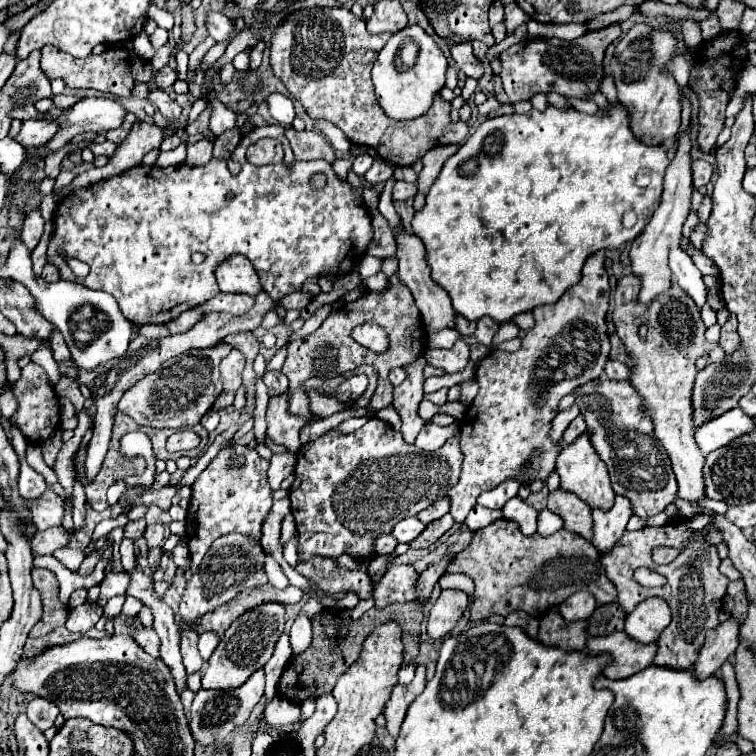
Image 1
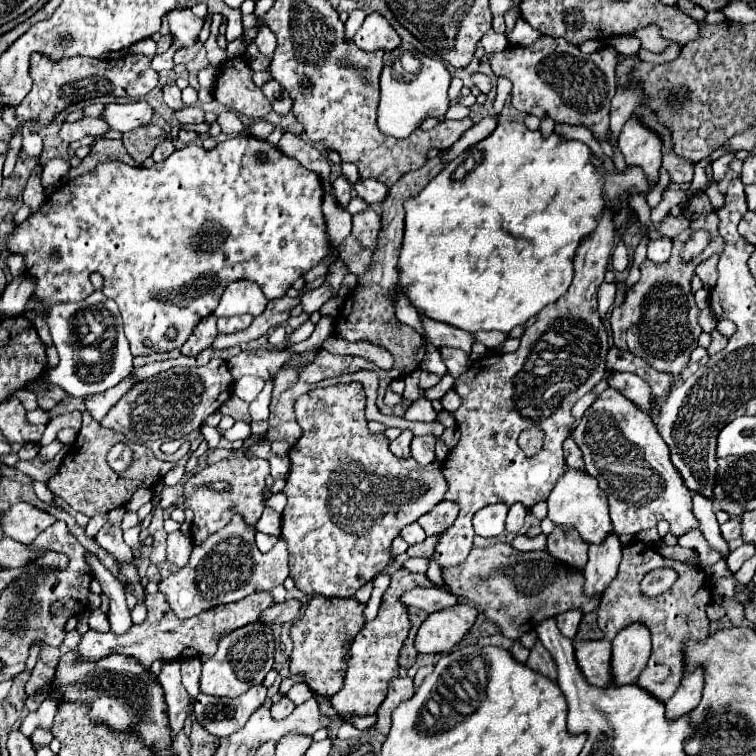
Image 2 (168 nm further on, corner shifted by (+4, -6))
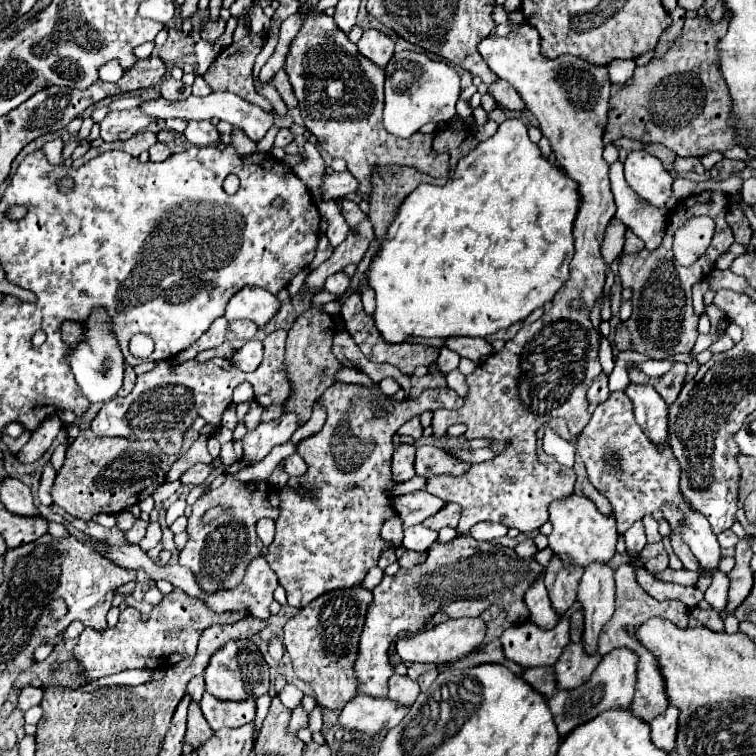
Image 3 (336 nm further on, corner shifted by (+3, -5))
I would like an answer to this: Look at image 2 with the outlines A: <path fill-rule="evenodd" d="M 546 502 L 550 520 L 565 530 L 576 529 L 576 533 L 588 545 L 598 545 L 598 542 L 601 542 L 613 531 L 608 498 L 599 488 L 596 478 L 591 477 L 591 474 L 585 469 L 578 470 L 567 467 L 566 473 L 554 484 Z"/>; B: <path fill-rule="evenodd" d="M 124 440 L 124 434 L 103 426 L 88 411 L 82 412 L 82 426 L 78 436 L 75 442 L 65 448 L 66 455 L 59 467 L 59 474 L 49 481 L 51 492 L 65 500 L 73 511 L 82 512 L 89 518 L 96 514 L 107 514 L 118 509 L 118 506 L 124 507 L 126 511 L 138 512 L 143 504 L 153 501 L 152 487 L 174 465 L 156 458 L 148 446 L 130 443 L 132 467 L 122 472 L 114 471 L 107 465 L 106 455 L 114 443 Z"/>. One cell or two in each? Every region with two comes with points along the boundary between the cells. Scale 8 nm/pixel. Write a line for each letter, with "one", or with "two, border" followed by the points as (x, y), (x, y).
A: one
B: two, border (151, 488), (139, 487), (124, 506)

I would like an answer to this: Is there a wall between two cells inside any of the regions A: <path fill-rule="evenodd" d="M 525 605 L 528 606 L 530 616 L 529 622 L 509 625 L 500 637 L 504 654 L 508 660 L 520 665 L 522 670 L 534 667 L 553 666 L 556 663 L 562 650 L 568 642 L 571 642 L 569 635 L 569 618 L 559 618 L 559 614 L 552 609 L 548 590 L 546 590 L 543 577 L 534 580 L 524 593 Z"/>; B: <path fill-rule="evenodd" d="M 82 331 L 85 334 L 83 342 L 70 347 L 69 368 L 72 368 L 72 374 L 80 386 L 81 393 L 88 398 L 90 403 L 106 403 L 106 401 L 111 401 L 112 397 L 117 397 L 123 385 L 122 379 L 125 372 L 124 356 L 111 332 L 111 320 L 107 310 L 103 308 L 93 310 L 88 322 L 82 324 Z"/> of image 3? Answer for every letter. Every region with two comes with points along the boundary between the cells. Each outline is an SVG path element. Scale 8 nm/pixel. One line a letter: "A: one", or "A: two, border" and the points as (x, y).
A: two, border (559, 618), (551, 629), (542, 628), (530, 621)
B: one

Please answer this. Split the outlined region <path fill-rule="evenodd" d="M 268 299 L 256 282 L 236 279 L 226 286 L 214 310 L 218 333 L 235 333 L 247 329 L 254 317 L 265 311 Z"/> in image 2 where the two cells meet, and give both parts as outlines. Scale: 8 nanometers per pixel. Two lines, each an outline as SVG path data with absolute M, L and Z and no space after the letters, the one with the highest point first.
M236 279L226 286L214 310L215 317L231 317L240 314L251 314L258 317L265 311L268 299L256 282L247 279Z
M240 314L231 317L216 317L218 333L235 333L247 329L254 317L251 314Z

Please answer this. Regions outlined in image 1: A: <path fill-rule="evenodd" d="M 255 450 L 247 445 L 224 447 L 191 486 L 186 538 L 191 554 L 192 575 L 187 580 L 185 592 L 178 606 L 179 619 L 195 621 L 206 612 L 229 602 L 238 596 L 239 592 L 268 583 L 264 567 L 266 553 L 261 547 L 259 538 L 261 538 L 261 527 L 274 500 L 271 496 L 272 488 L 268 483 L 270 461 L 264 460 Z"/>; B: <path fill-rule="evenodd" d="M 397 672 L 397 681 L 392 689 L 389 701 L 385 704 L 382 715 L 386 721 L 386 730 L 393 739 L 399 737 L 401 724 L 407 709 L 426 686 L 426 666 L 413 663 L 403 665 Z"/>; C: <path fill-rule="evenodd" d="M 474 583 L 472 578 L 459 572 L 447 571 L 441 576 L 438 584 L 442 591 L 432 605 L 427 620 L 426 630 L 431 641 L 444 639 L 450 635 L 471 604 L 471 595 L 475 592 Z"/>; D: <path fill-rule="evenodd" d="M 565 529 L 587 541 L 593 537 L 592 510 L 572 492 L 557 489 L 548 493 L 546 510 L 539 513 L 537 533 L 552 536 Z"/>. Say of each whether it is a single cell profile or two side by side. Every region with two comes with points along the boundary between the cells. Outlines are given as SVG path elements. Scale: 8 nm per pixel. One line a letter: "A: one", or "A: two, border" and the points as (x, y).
A: two, border (258, 541), (239, 531), (227, 532), (210, 545), (206, 554), (192, 571)
B: two, border (416, 666), (414, 675), (408, 683), (405, 685), (397, 683)
C: two, border (442, 590), (444, 588), (459, 588), (470, 596)
D: two, border (546, 509), (548, 508), (559, 517), (562, 528)

